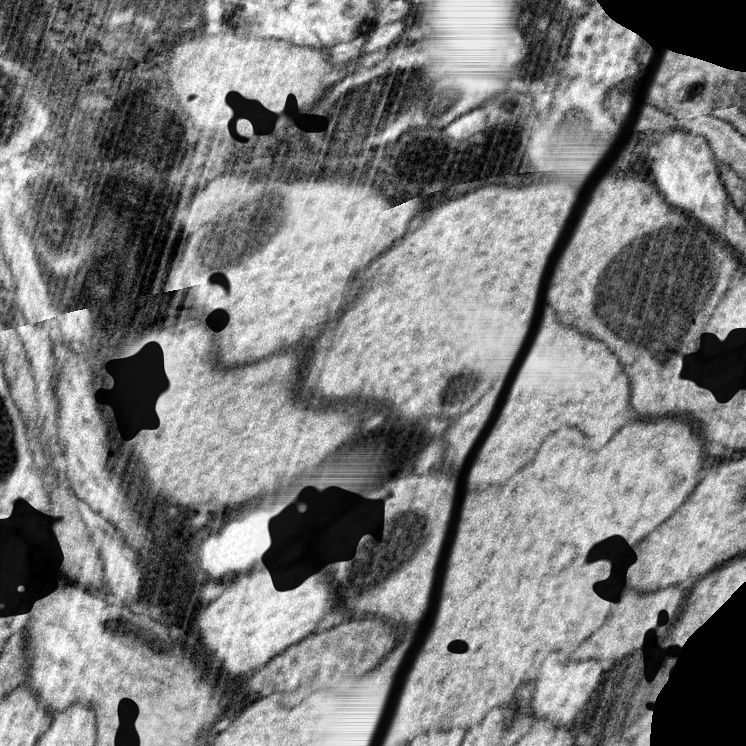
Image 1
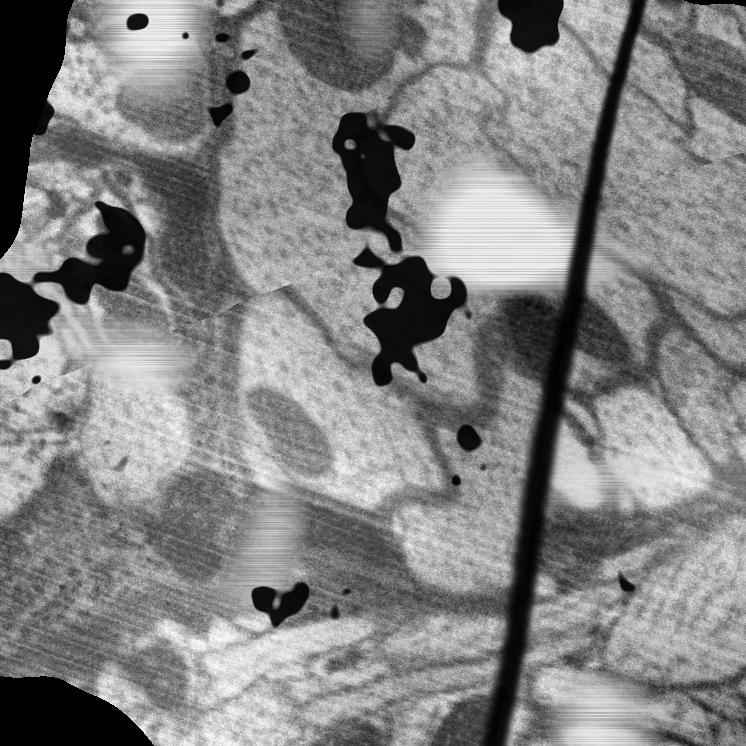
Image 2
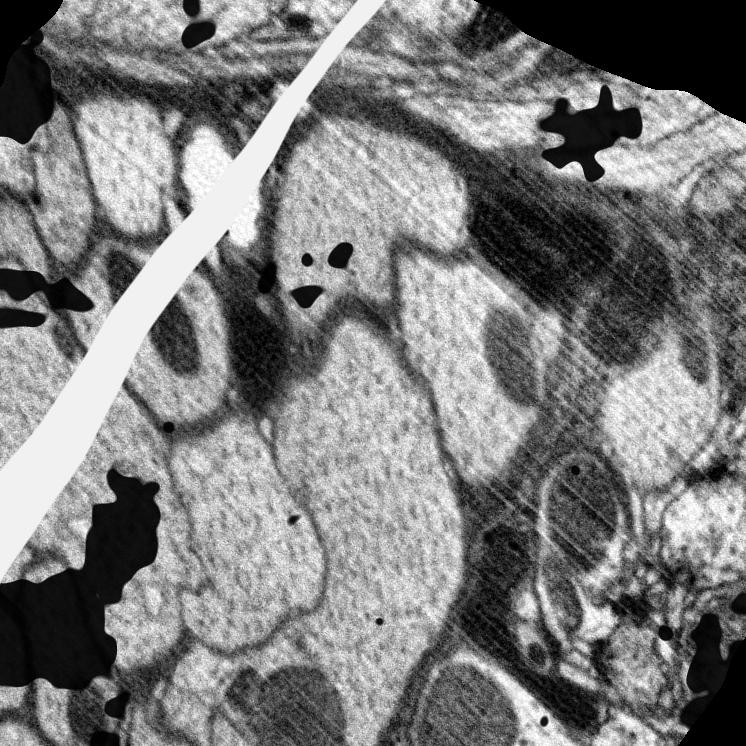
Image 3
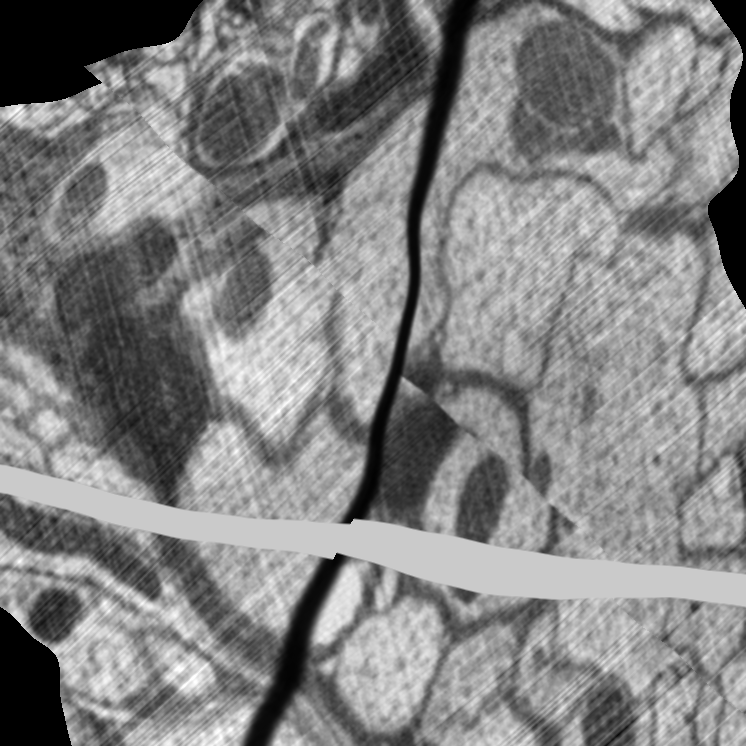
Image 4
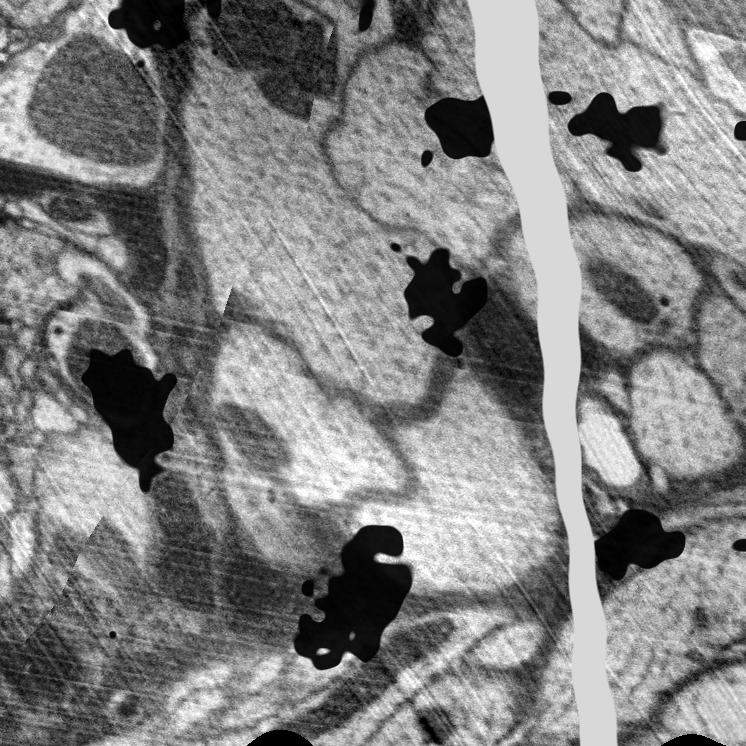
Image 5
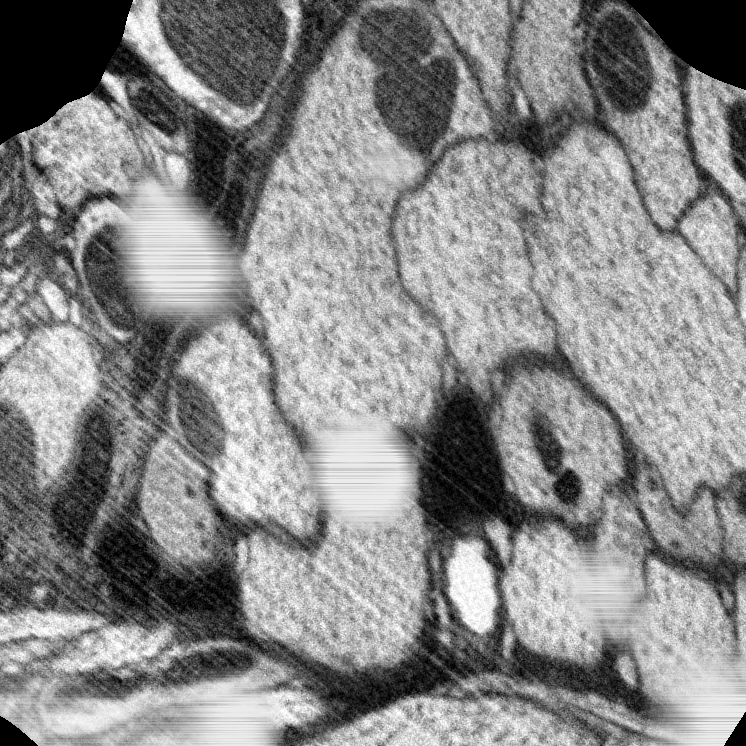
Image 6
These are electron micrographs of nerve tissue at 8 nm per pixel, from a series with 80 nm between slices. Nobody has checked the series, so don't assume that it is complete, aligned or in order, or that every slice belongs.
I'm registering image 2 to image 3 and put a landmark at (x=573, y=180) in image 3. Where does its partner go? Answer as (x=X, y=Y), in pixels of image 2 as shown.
(x=304, y=626)

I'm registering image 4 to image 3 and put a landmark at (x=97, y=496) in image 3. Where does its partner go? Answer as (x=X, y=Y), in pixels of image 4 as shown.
(x=623, y=378)

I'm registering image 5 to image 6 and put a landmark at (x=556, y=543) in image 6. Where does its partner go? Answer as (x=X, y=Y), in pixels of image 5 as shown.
(x=673, y=383)

